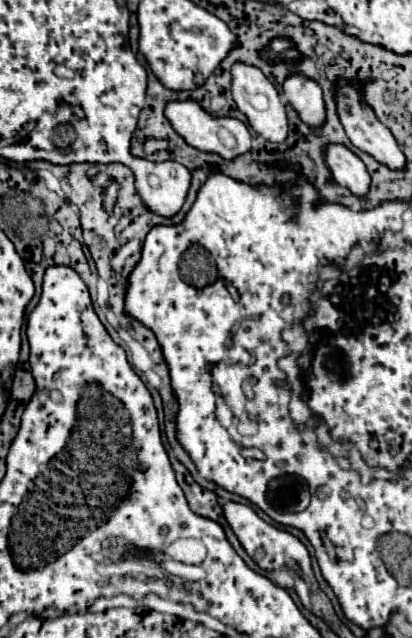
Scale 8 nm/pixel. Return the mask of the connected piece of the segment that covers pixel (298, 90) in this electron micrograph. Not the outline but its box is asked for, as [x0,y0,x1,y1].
[283,73,325,127]

